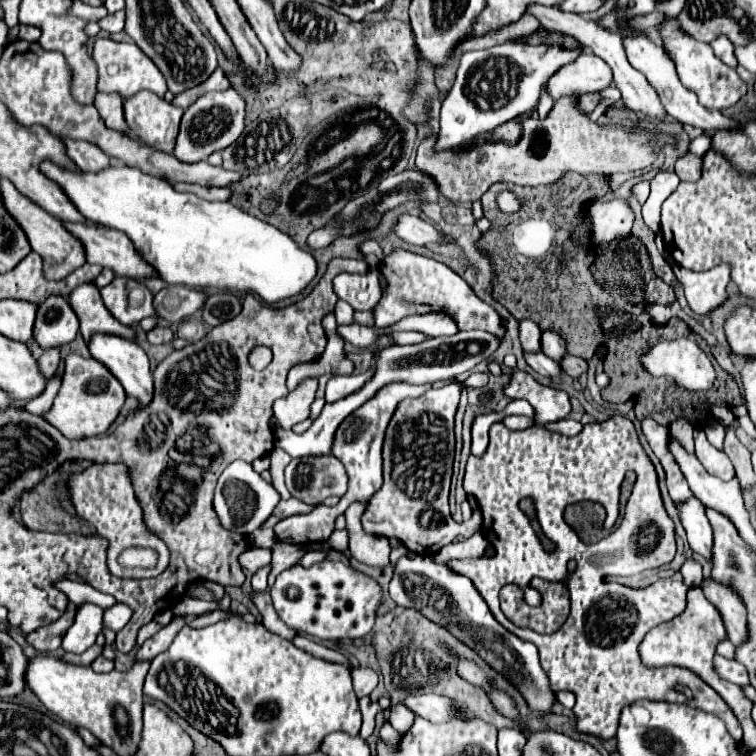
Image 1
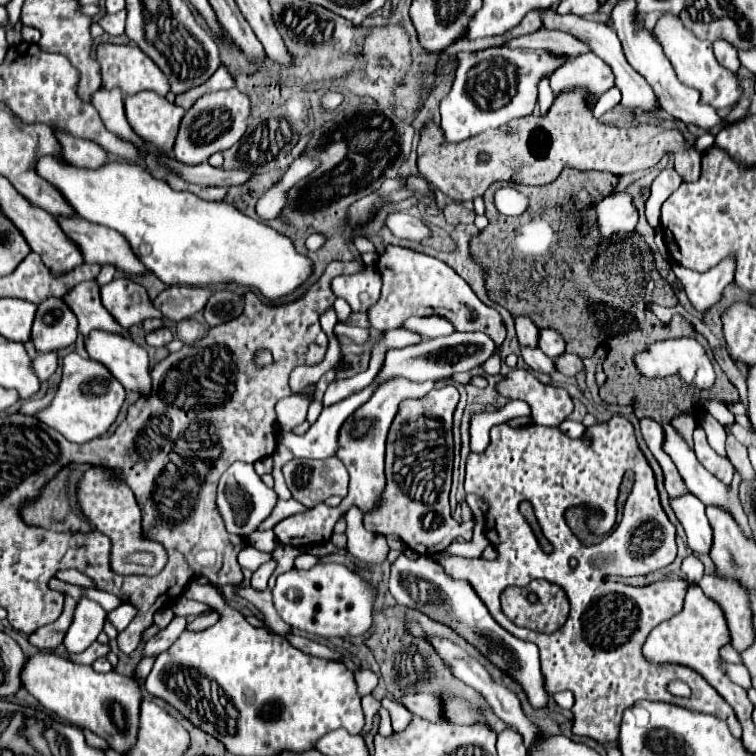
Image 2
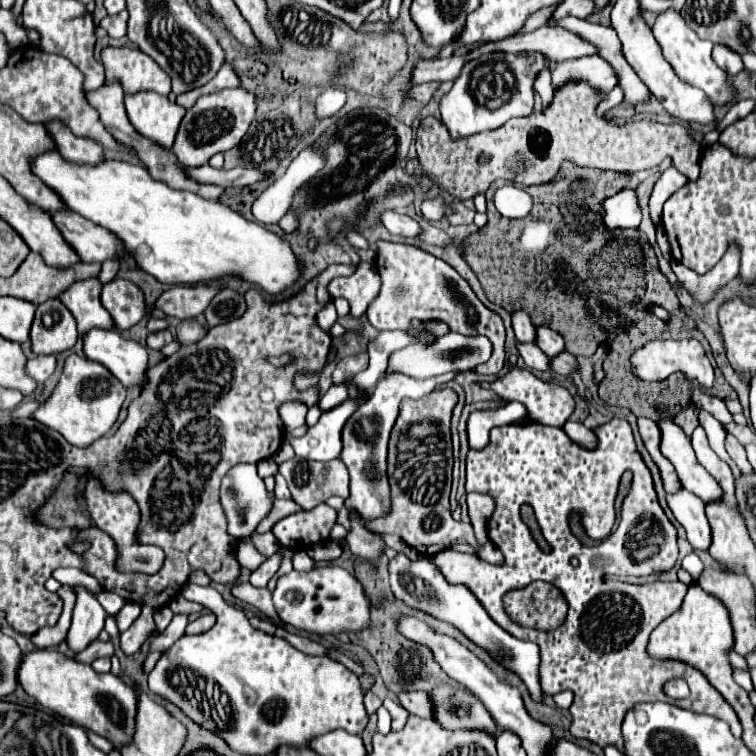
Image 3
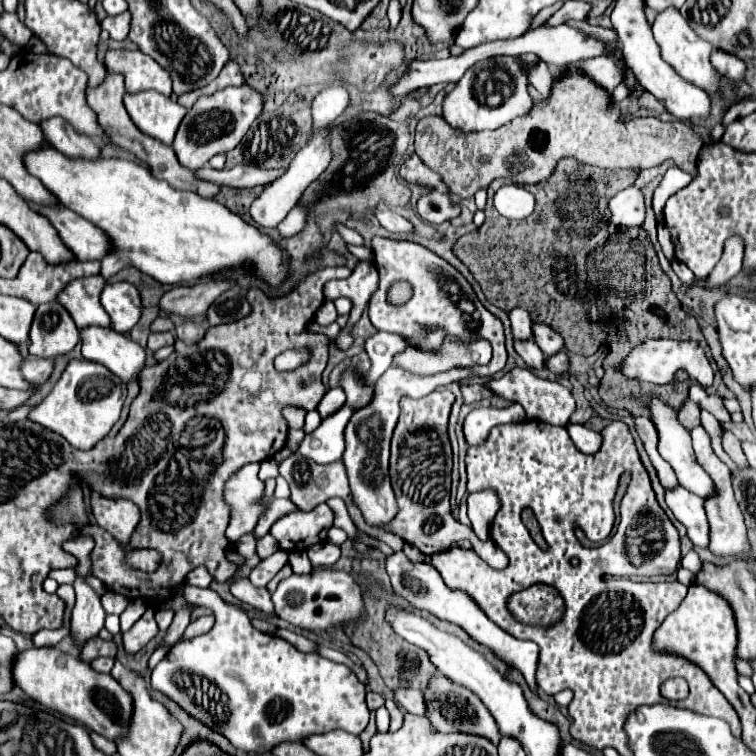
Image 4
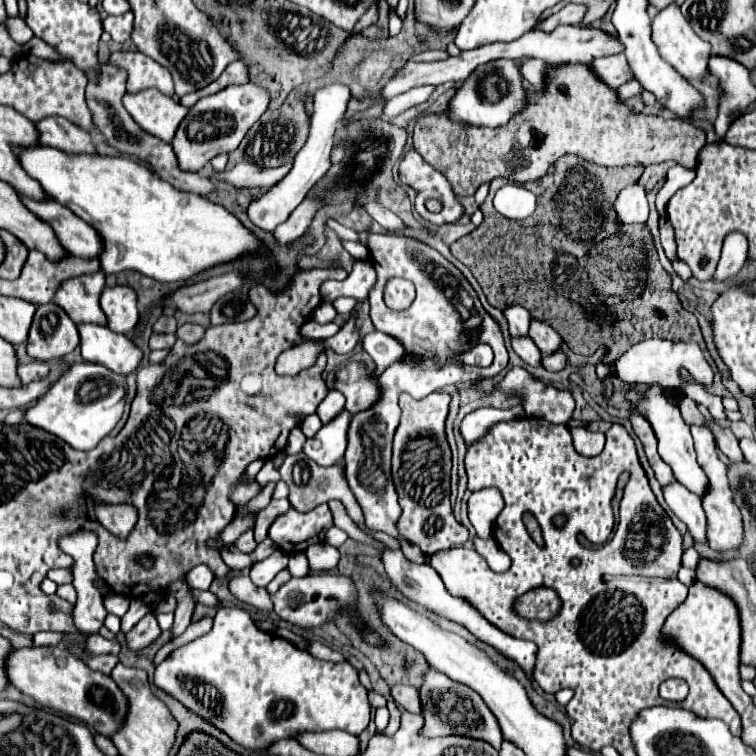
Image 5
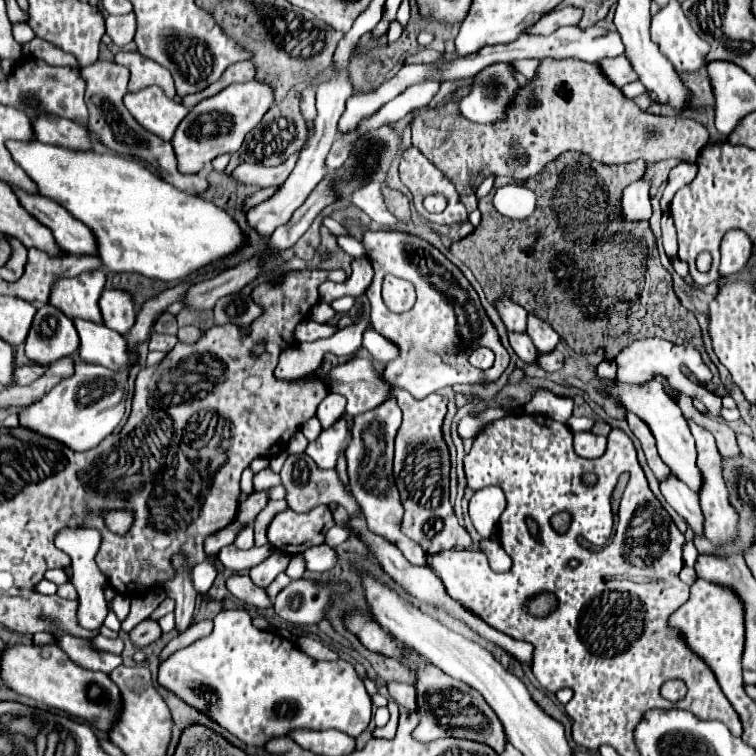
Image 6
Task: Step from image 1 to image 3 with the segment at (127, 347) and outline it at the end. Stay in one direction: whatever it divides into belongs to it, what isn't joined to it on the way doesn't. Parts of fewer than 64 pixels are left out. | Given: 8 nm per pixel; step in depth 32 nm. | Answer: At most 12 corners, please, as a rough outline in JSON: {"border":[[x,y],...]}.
{"border":[[88,330],[84,356],[124,386],[146,382],[148,354],[138,342]]}

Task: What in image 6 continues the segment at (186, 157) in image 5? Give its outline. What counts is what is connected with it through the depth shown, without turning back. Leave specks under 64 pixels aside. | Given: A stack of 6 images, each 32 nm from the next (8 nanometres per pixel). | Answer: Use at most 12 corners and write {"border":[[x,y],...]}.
{"border":[[262,80],[190,108],[172,146],[182,174],[240,150],[274,102]]}

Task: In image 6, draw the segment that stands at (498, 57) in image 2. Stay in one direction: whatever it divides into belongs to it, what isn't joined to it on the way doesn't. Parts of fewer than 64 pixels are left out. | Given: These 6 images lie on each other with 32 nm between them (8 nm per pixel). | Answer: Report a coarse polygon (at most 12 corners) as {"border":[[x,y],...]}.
{"border":[[510,64],[488,66],[460,100],[478,124],[506,118],[518,82]]}

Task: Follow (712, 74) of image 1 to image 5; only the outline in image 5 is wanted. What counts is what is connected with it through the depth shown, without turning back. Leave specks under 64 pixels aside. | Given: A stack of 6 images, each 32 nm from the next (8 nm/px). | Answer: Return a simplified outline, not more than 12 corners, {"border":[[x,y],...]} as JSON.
{"border":[[676,4],[652,20],[652,40],[684,78],[708,74],[710,44]]}

